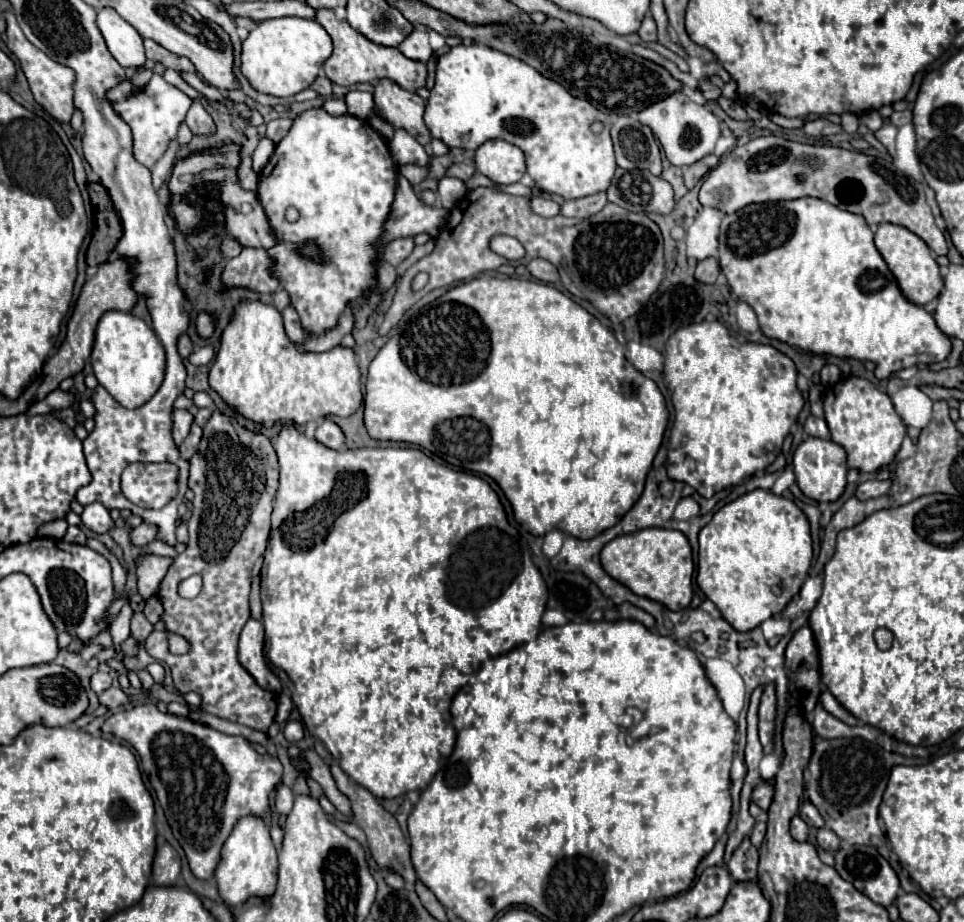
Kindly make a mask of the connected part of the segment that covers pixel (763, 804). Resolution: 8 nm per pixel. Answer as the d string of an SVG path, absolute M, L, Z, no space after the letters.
M768 782L756 786L754 792L752 792L752 800L754 800L762 810L768 810L768 808L770 808L772 798L774 798L774 788L772 788L772 784L768 784Z

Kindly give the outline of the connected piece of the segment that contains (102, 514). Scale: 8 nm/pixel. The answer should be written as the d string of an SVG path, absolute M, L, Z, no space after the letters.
M100 502L84 506L80 518L82 518L82 524L86 524L86 528L90 528L96 534L106 534L114 526L110 512Z

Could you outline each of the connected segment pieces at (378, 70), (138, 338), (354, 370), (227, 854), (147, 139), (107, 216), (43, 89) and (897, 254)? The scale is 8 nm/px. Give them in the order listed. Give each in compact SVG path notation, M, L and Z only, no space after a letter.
M326 8L318 10L316 20L324 26L324 30L330 34L330 38L334 42L334 52L324 64L324 72L334 84L350 86L350 84L358 84L358 82L378 82L378 80L388 78L408 92L416 92L418 88L422 88L426 84L426 64L406 58L398 48L384 48L384 46L378 46L378 44L366 40L348 22L338 22L334 18L332 10L326 10Z
M110 310L102 314L98 322L90 362L100 386L104 386L118 404L124 408L138 408L156 394L164 380L166 352L156 332L142 318L130 312Z
M240 300L238 308L232 314L232 320L222 332L220 350L210 368L210 386L230 404L240 410L246 418L272 426L278 420L290 420L294 424L306 424L324 416L352 416L362 404L360 390L360 368L352 348L342 344L334 346L328 352L304 352L298 350L294 342L284 332L282 314L272 306L260 300Z
M246 814L242 816L228 840L222 846L220 862L214 872L220 898L230 906L242 906L250 896L270 896L278 882L278 858L276 848L270 838L268 822L260 816Z
M154 74L152 80L136 90L132 96L128 96L122 102L110 102L114 112L132 128L134 138L134 158L144 164L146 168L152 168L168 150L168 144L176 138L178 126L186 120L186 112L192 106L192 98L186 96L180 88L168 84L162 76Z
M88 184L88 194L94 198L94 220L96 228L86 252L88 266L100 266L106 262L122 238L122 224L114 210L114 204L108 192L100 184Z
M4 12L4 18L6 18L6 36L8 36L8 50L16 56L28 84L30 84L30 90L32 90L32 96L34 100L48 112L52 114L56 120L60 122L70 122L72 118L72 112L74 112L74 102L72 102L72 96L74 96L74 70L70 70L68 66L62 66L58 62L52 62L52 58L48 58L42 50L38 50L22 32L22 28L18 26L16 18L14 18L14 12Z
M880 224L874 234L874 242L878 252L886 260L888 268L892 270L892 274L898 278L900 290L908 300L912 300L918 306L924 306L924 304L928 304L930 300L934 300L940 294L942 276L940 276L938 264L936 264L934 256L930 252L930 248L926 246L926 242L922 238L918 238L914 232L906 230L904 226Z

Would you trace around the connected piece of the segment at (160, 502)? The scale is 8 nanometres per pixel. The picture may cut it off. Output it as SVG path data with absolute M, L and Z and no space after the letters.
M130 464L122 474L124 496L142 508L162 508L176 496L174 464Z

